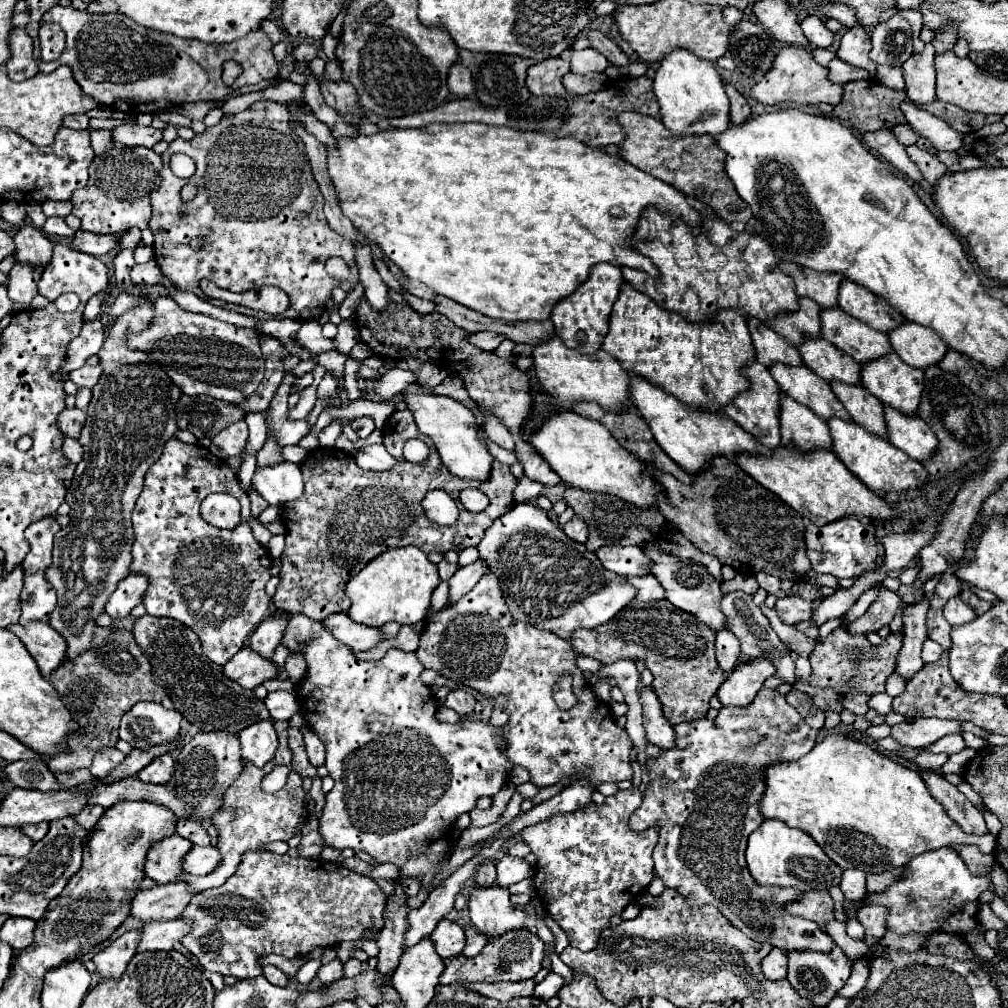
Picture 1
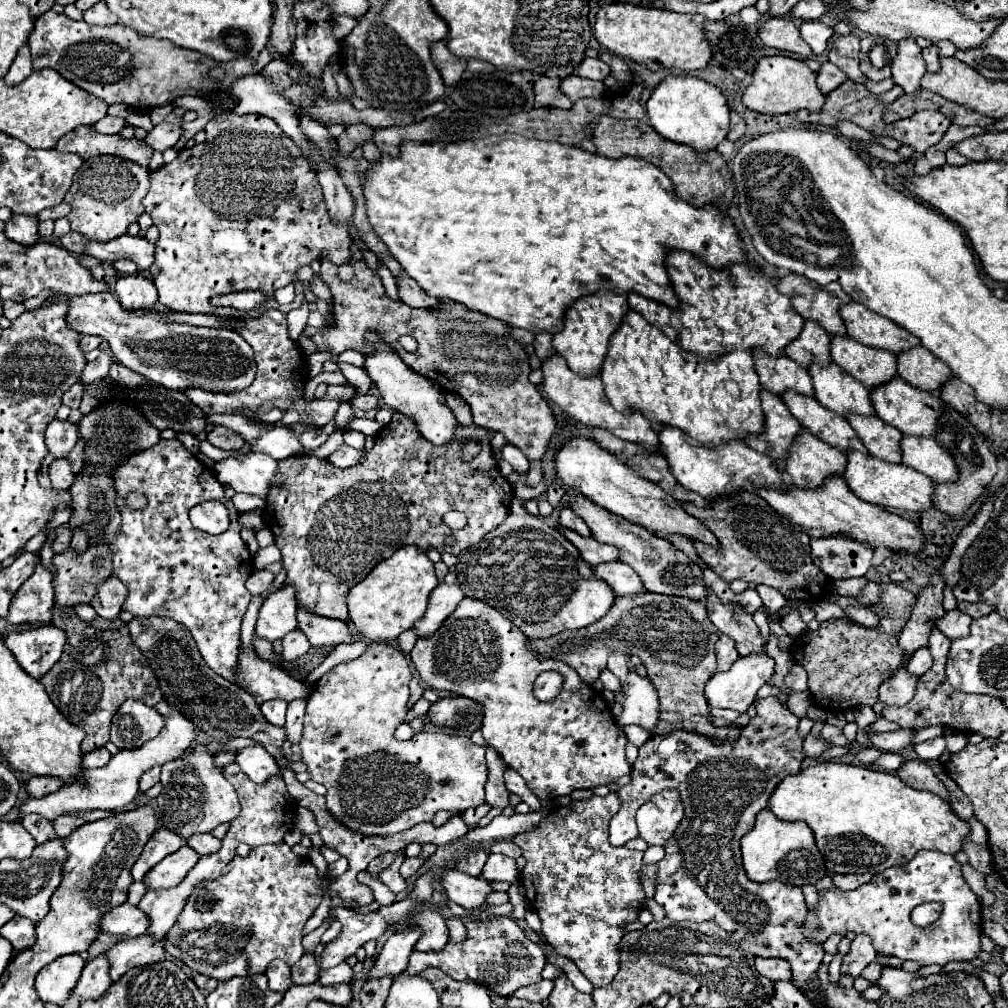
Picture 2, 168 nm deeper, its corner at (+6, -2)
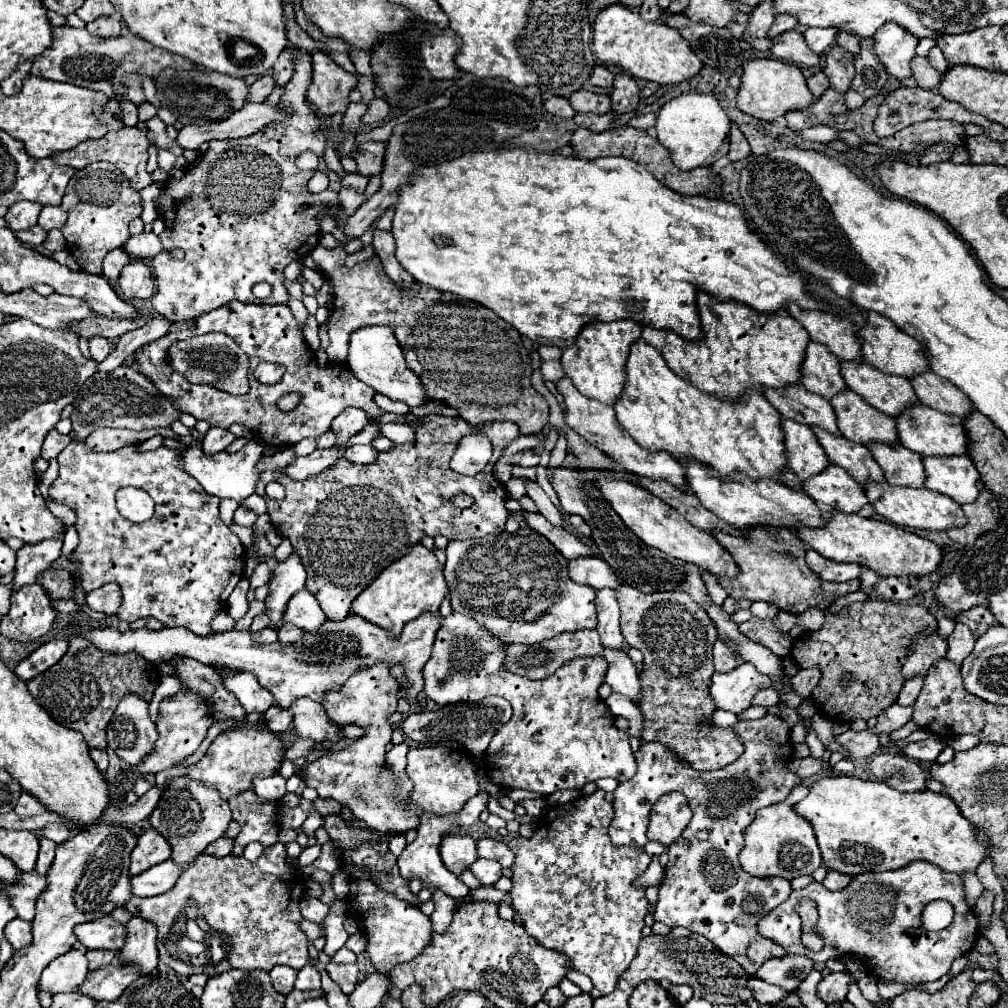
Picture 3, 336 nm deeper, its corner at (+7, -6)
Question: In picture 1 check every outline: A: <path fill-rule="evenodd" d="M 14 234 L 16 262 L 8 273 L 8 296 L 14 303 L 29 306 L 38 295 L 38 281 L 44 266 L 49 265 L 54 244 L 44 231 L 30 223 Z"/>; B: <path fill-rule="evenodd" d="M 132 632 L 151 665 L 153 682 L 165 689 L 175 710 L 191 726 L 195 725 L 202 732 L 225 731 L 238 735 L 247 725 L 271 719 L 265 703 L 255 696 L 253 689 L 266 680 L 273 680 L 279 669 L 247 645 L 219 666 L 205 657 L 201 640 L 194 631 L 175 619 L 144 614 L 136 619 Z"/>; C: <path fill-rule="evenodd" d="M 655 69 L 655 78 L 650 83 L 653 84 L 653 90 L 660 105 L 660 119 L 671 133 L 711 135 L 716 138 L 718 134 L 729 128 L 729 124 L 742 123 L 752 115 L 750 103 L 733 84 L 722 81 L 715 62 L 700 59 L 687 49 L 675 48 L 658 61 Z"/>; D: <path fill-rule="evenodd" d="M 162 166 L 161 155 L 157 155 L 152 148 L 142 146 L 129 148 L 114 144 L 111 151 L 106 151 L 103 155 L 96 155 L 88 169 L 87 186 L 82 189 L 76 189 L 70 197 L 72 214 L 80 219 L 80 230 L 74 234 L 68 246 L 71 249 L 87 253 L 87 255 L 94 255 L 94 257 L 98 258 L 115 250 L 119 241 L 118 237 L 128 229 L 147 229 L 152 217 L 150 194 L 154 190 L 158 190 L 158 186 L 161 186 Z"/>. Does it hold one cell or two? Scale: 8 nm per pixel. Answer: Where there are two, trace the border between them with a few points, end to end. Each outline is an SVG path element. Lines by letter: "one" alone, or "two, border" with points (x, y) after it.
A: two, border (16, 261), (18, 260), (42, 269)
B: two, border (222, 666), (221, 670), (226, 676), (244, 688), (252, 690)
C: two, border (724, 82), (723, 88), (729, 103), (728, 116), (731, 122)
D: two, border (80, 230), (88, 230), (93, 233), (111, 233), (118, 236)

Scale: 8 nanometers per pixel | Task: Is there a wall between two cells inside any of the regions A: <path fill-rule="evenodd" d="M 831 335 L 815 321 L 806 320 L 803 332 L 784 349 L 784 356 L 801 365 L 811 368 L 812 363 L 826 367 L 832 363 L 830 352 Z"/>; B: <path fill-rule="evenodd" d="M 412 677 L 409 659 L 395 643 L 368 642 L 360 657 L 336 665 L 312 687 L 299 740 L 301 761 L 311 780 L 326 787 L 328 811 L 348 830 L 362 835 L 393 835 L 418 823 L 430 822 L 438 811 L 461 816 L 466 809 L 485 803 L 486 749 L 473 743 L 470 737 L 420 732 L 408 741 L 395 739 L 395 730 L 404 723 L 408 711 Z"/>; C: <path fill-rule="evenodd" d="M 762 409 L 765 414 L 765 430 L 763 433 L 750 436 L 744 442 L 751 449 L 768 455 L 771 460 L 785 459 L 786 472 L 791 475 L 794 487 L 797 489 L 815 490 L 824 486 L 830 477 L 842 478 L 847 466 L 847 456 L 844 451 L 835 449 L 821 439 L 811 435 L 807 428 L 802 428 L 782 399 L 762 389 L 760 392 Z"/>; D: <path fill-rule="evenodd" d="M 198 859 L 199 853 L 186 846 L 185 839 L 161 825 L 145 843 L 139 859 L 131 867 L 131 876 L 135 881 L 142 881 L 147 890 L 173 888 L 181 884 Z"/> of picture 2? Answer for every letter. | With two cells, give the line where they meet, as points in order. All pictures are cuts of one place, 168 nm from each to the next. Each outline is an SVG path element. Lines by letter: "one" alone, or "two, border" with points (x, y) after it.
A: one
B: one
C: two, border (802, 428), (792, 441), (793, 444), (789, 449), (786, 460)
D: two, border (185, 846), (181, 846), (159, 860), (144, 875), (142, 880)

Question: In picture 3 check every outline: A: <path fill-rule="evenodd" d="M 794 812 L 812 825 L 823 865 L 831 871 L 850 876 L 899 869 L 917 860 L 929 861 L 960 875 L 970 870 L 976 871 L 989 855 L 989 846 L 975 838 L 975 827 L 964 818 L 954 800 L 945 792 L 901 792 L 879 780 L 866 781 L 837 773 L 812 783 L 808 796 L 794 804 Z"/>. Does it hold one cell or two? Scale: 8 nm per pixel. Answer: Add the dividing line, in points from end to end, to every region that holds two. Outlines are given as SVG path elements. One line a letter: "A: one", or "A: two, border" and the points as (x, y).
A: one

